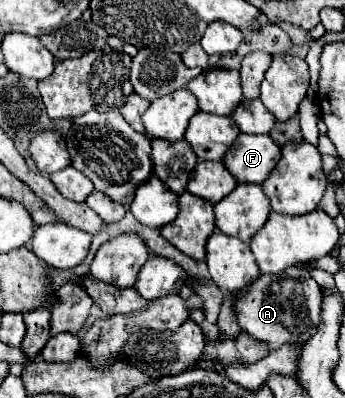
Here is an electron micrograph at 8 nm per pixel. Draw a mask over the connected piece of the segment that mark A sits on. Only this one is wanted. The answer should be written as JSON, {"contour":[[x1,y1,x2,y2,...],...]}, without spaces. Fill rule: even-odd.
{"contour":[[290,266,284,272,262,274,246,290,234,294,234,310,240,322,240,328,250,332,256,340,270,344,270,350,280,348,286,342,304,344,318,330,320,324,320,306,322,290,310,278,310,274,298,266]]}

